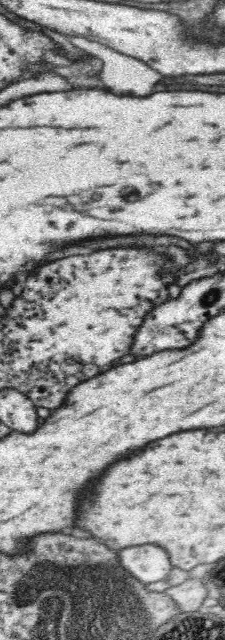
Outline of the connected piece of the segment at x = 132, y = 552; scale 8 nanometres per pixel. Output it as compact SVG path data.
M141 545L141 547L129 547L119 551L119 565L125 573L141 581L143 585L165 581L169 571L173 569L169 555L155 547L155 545Z

